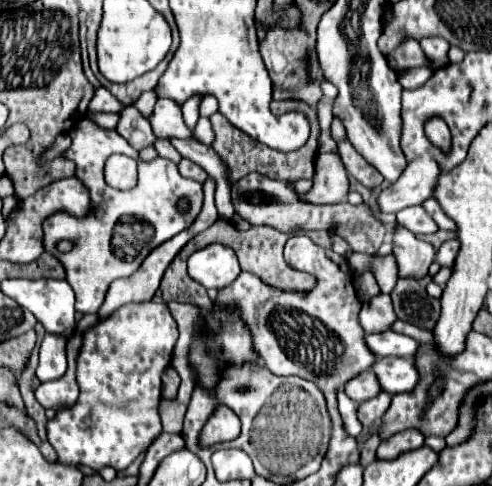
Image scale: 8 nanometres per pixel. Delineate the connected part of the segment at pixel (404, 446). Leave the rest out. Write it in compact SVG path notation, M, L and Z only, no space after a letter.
M401 430L399 434L393 434L391 438L381 442L381 446L377 448L377 456L381 460L391 460L405 450L415 450L423 446L423 442L425 442L425 436L421 430Z

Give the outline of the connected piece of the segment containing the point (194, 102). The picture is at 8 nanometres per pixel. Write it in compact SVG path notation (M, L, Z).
M195 96L195 98L189 98L181 108L183 108L183 118L185 118L185 124L191 126L191 130L195 128L197 120L199 120L199 102L203 100L203 96Z

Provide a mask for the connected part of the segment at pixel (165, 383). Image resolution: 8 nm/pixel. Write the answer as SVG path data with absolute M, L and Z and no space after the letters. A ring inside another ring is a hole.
M168 366L162 375L162 397L171 400L177 396L177 388L180 385L180 377L173 366Z

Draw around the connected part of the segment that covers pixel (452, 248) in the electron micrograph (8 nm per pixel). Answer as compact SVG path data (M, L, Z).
M449 240L449 242L445 242L445 244L439 248L437 262L439 262L441 266L453 268L453 262L455 262L455 258L457 258L457 252L459 252L459 242L457 242L457 240Z

